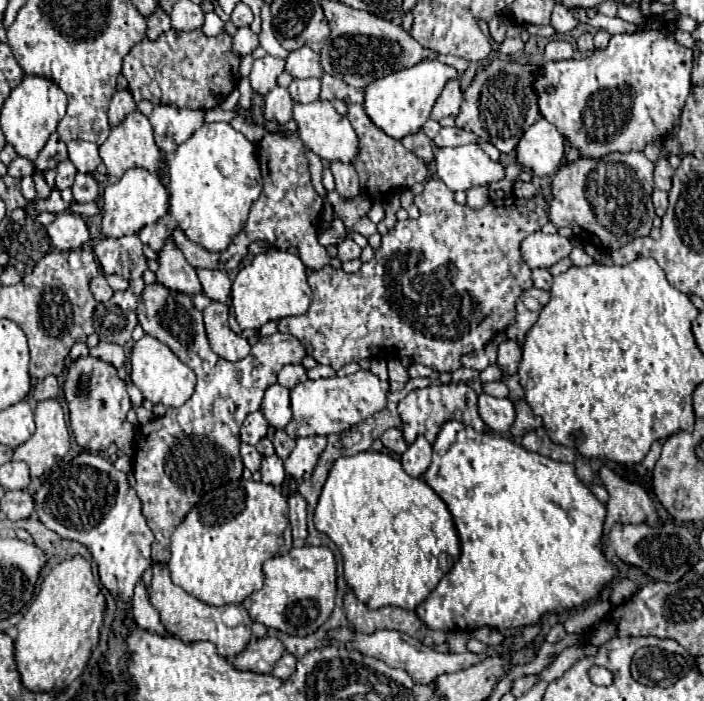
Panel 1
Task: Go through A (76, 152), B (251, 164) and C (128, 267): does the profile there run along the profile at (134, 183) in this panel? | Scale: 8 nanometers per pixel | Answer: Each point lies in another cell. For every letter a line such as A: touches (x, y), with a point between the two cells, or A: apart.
A: apart
B: touches (169, 197)
C: touches (119, 237)

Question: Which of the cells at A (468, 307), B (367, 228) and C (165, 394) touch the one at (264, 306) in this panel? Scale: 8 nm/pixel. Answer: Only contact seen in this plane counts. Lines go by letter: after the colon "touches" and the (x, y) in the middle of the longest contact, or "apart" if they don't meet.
A: touches (309, 302)
B: apart
C: apart

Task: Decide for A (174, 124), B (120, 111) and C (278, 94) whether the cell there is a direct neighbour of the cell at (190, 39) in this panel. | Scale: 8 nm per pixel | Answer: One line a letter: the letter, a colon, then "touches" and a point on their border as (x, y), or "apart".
A: touches (179, 107)
B: touches (131, 94)
C: apart

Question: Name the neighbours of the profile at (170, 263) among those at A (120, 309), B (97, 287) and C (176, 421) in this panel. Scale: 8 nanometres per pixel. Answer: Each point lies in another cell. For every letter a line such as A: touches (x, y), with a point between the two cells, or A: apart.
A: apart
B: apart
C: touches (171, 289)

